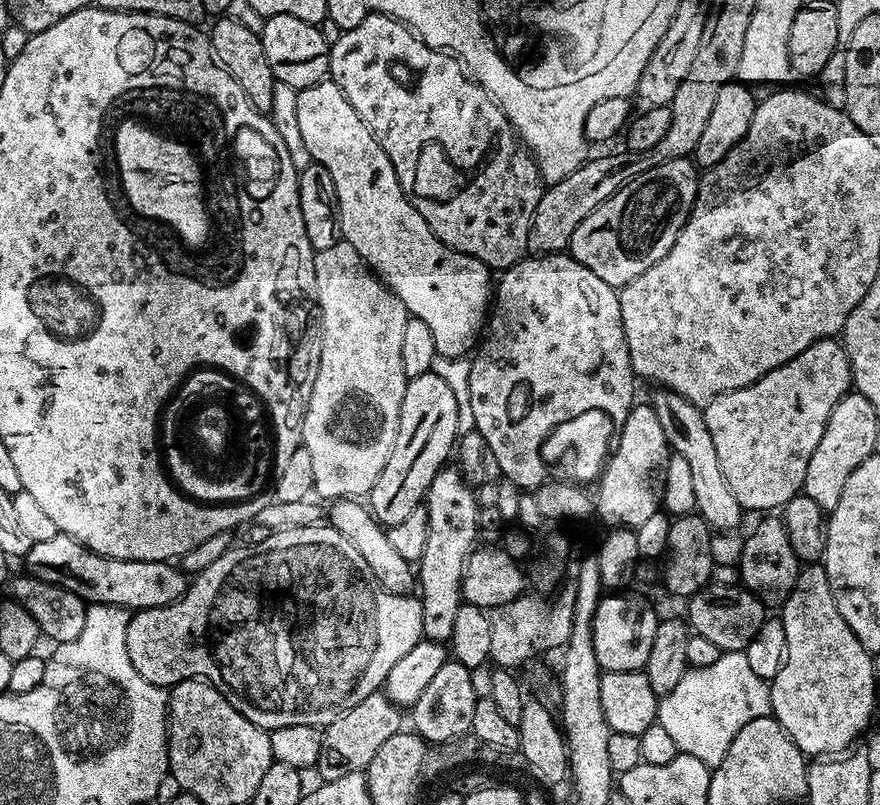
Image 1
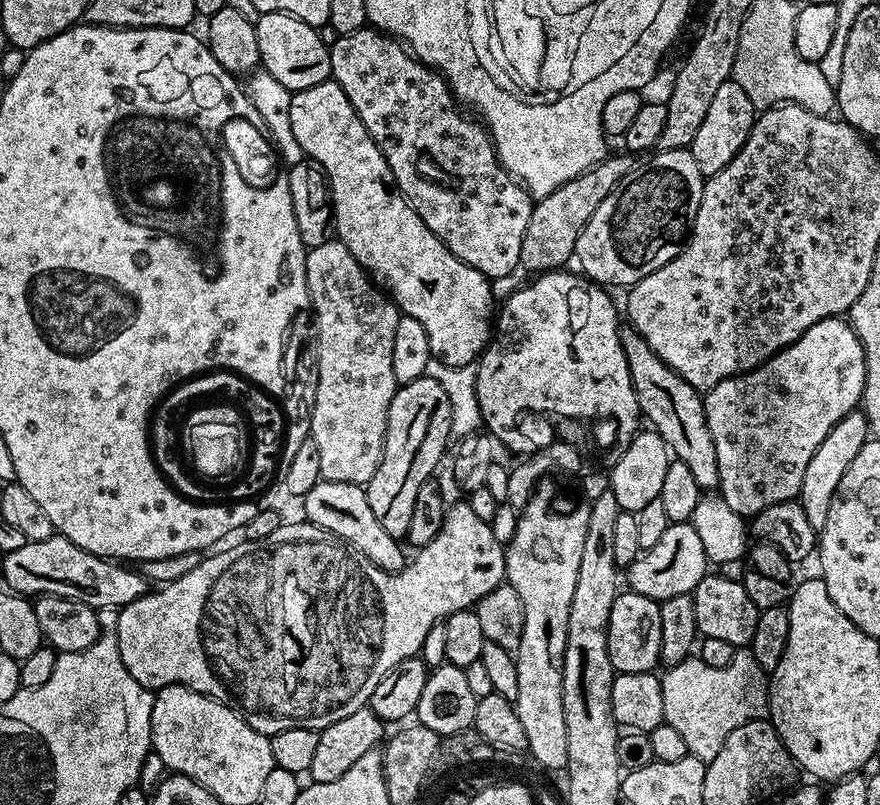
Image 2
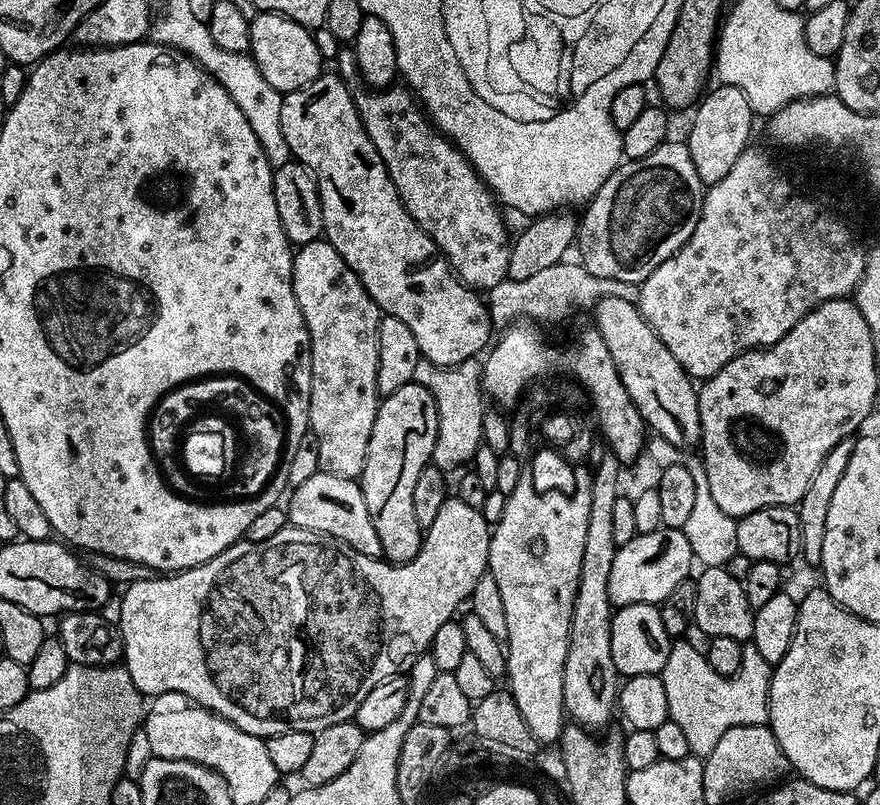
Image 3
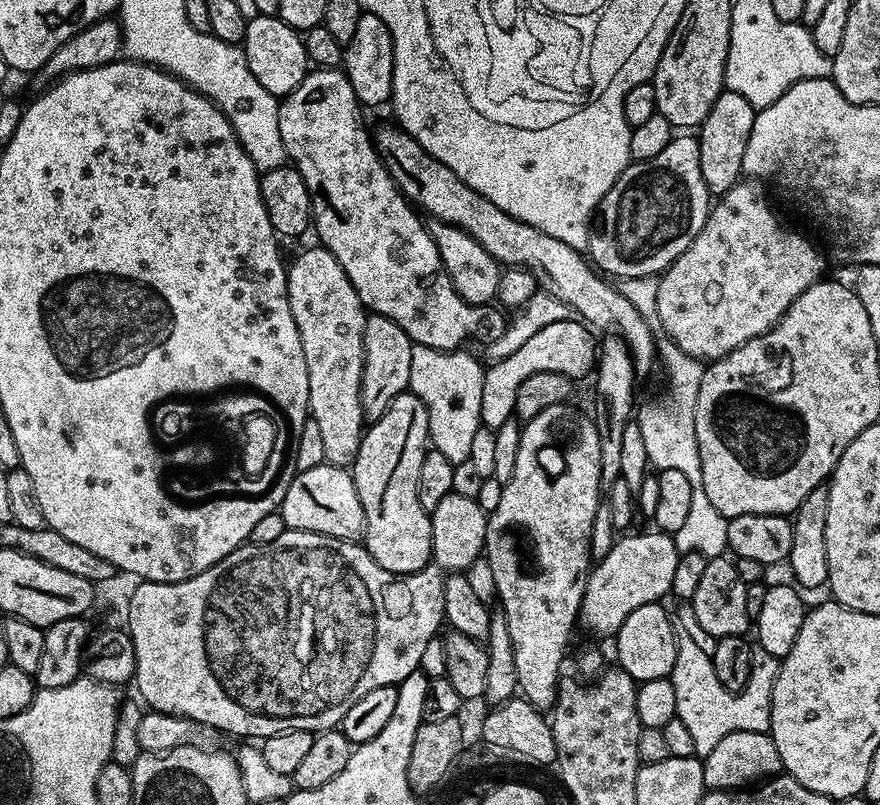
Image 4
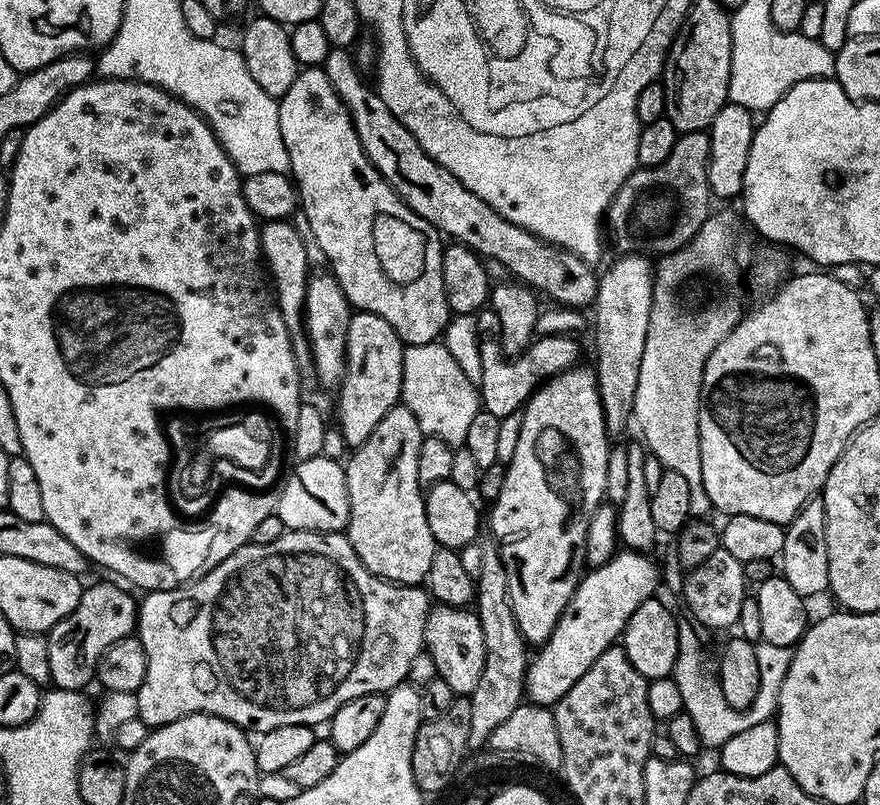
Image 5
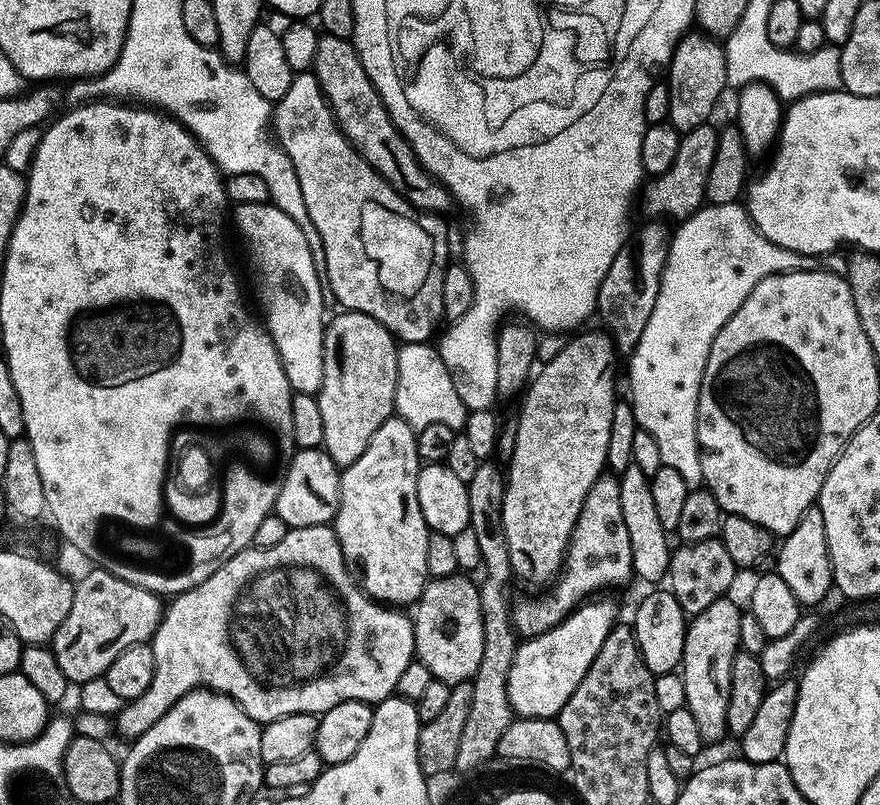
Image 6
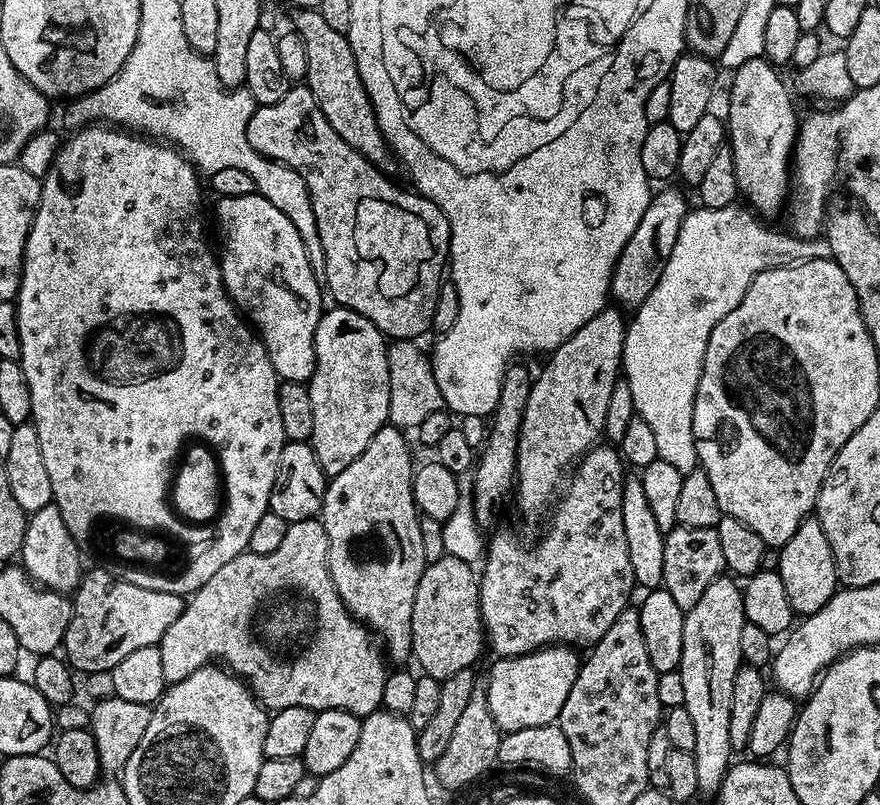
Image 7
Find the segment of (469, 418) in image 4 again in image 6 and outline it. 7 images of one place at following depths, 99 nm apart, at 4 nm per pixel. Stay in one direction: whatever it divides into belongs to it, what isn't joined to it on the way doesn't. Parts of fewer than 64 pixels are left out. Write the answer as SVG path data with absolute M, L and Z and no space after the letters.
M428 342L401 343L397 347L396 357L398 358L398 382L396 383L395 415L413 426L434 422L463 426L469 411L462 402L462 398L458 398L458 390L454 390L454 378L450 370L446 370L446 362L442 362L439 347Z

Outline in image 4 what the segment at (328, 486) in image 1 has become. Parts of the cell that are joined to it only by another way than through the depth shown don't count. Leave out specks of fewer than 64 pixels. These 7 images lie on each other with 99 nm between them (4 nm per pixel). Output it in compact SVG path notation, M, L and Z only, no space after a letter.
M315 246L308 248L305 252L300 252L293 258L292 264L287 265L288 269L288 301L290 302L290 314L294 314L294 326L298 326L298 338L302 338L302 354L306 354L306 370L310 378L310 394L308 395L308 410L310 418L318 422L318 431L322 433L322 447L326 450L325 461L336 464L340 468L348 468L356 461L356 455L360 449L360 437L366 431L366 421L362 410L362 370L364 369L364 327L368 321L366 309L363 302L358 298L358 290L350 286L350 278L346 278L346 270L338 266L338 258L330 254L327 248Z

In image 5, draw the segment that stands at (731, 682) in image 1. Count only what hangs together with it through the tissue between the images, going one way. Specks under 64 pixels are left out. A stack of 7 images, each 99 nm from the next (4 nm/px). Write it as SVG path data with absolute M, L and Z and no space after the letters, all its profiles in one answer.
M684 614L676 616L676 625L678 626L678 658L674 662L674 670L670 678L682 694L684 712L690 714L690 719L694 721L698 738L705 749L719 750L723 744L730 742L730 738L734 738L734 734L775 717L778 698L782 694L782 682L786 678L786 670L790 670L793 649L786 646L767 646L766 658L761 659L760 662L758 698L754 698L754 702L746 710L734 710L734 706L730 706L726 698L722 698L720 681L710 671L710 664L708 668L707 662L704 661L704 648L700 645L701 633L697 625Z

